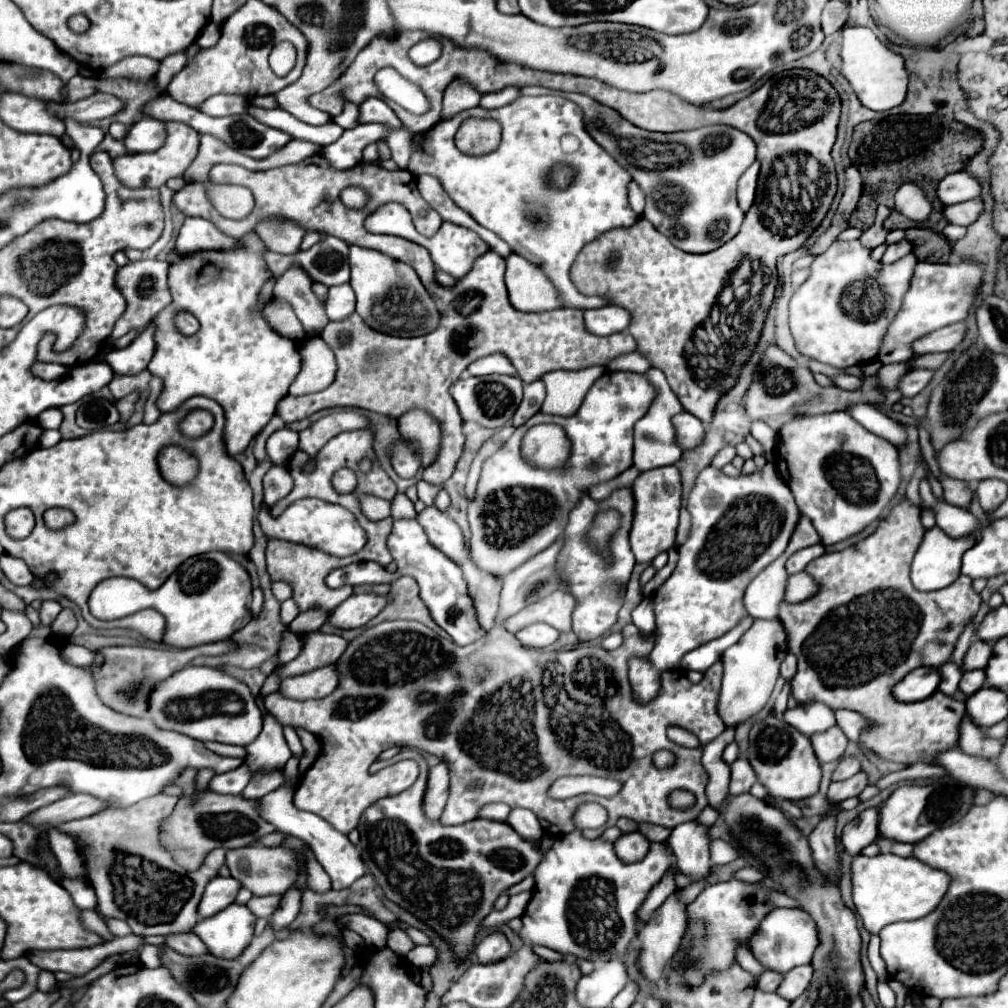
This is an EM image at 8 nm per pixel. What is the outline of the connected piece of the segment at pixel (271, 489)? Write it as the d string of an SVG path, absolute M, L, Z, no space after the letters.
M272 467L264 477L264 503L272 507L280 499L284 499L292 489L292 477L286 467Z

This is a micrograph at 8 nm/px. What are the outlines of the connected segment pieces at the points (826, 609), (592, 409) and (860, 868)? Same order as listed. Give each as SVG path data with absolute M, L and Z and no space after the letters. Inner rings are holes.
M904 499L880 523L874 535L844 551L826 553L806 567L806 573L810 571L822 587L816 597L800 605L782 603L780 609L780 621L788 635L788 651L798 659L798 671L792 679L792 697L798 703L820 701L830 705L830 709L852 709L862 713L876 723L876 727L862 735L862 745L888 761L904 765L918 761L932 763L940 751L958 747L958 725L966 715L966 705L964 701L954 701L946 695L930 695L924 701L902 703L894 699L892 687L916 667L944 665L952 657L964 627L972 621L982 603L980 595L972 589L972 579L966 575L960 575L960 585L950 585L948 591L922 593L914 589L910 581L910 565L924 533L926 529L920 523L920 509Z
M622 371L604 373L592 385L576 415L558 417L536 413L530 421L518 427L510 441L486 459L476 499L468 507L468 521L472 529L470 553L474 563L480 569L504 577L514 569L514 565L522 565L522 561L528 561L534 553L550 547L564 533L568 513L576 507L580 497L588 493L590 487L614 479L632 465L634 423L646 415L654 397L654 387L646 375ZM540 423L556 423L566 431L572 449L564 467L542 469L522 457L520 443L524 433Z
M884 853L876 857L856 855L852 863L852 893L854 905L860 913L864 927L876 935L882 927L896 921L914 921L938 907L948 891L950 875L946 871L934 869L916 857L898 857L894 853Z

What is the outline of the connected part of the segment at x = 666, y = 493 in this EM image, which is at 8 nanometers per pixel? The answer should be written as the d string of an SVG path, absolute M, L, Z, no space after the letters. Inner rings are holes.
M668 465L640 473L638 479L632 483L632 495L634 495L634 521L630 529L630 547L638 563L648 563L658 553L668 551L674 545L682 501L680 471L674 465Z

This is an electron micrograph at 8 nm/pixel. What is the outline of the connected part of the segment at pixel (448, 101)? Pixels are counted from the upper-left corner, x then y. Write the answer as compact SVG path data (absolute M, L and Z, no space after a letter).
M454 79L444 93L444 107L442 107L442 117L450 119L456 113L468 109L468 107L476 107L480 103L482 93L468 81L464 79Z

